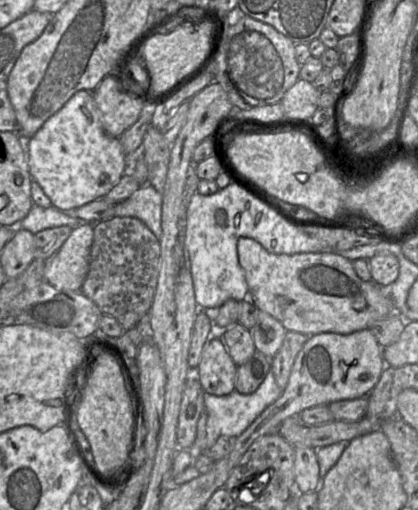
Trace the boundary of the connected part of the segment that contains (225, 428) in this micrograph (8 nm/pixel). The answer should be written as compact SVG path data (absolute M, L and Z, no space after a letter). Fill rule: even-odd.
M272 369L269 370L257 390L251 394L241 394L234 390L228 395L216 396L205 392L204 407L208 415L206 438L209 438L206 448L214 445L220 436L233 439L238 437L269 405L279 398L282 392L277 385Z

